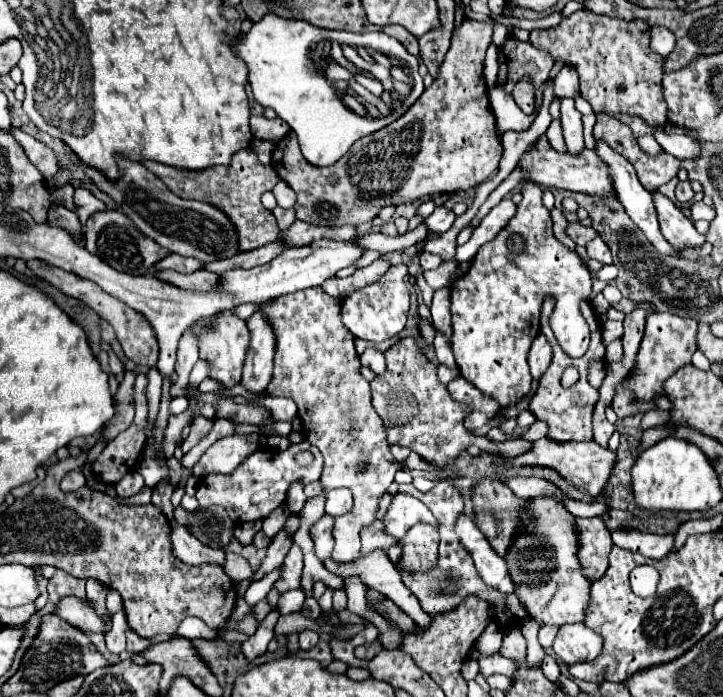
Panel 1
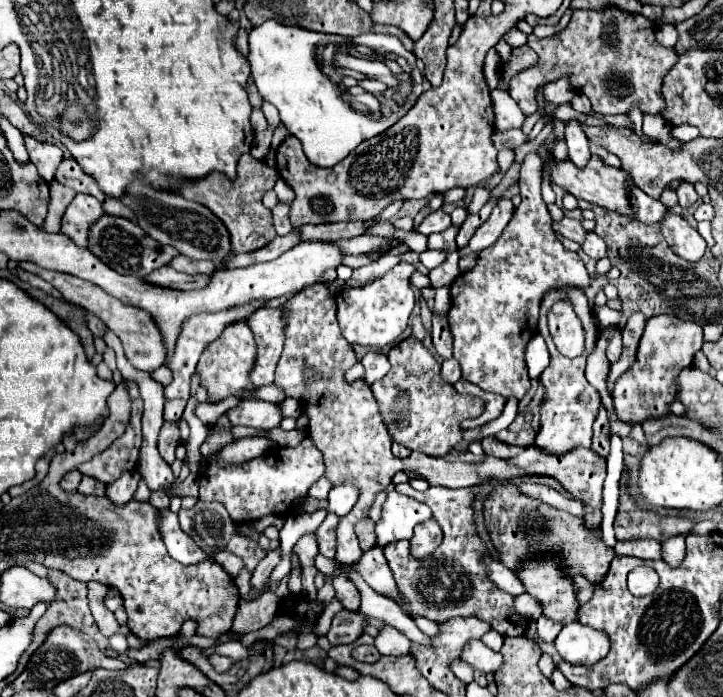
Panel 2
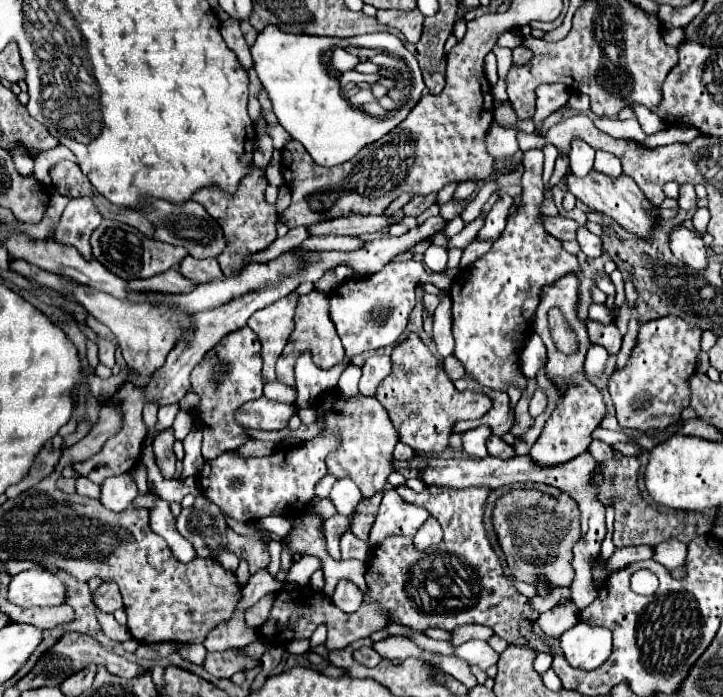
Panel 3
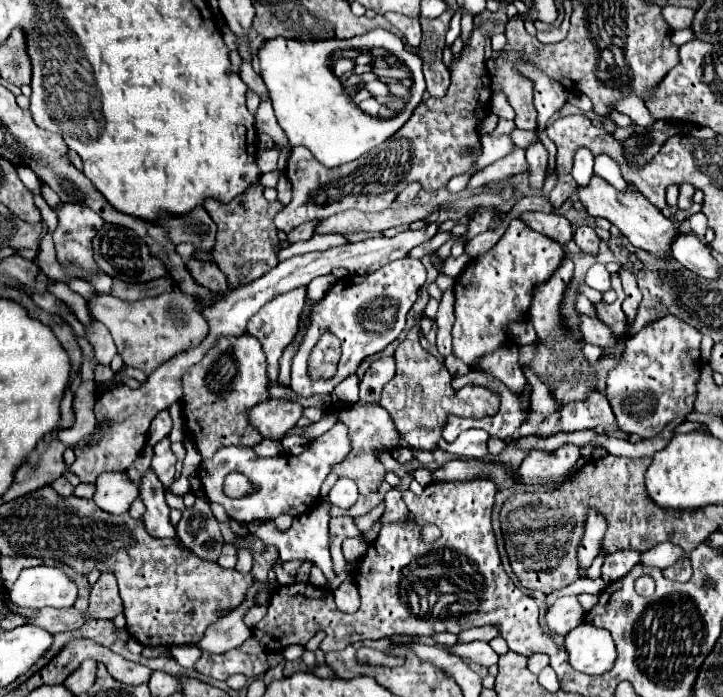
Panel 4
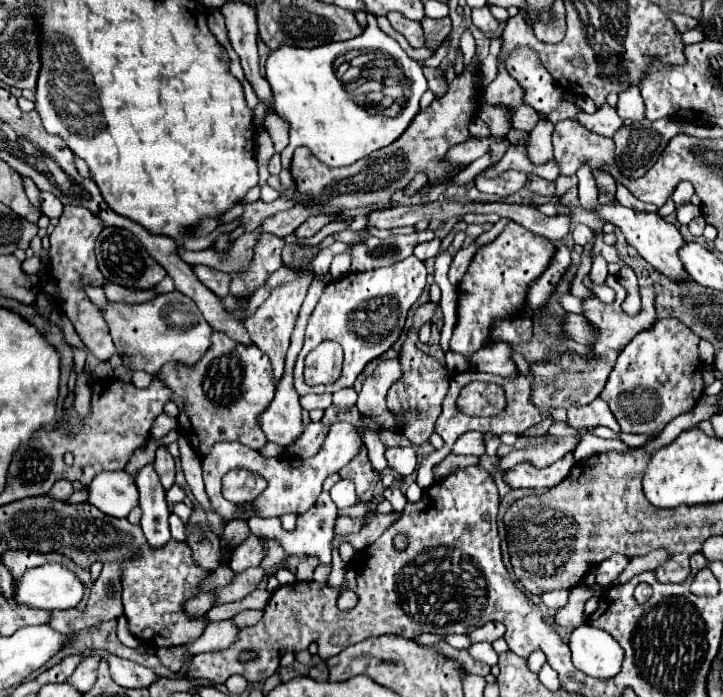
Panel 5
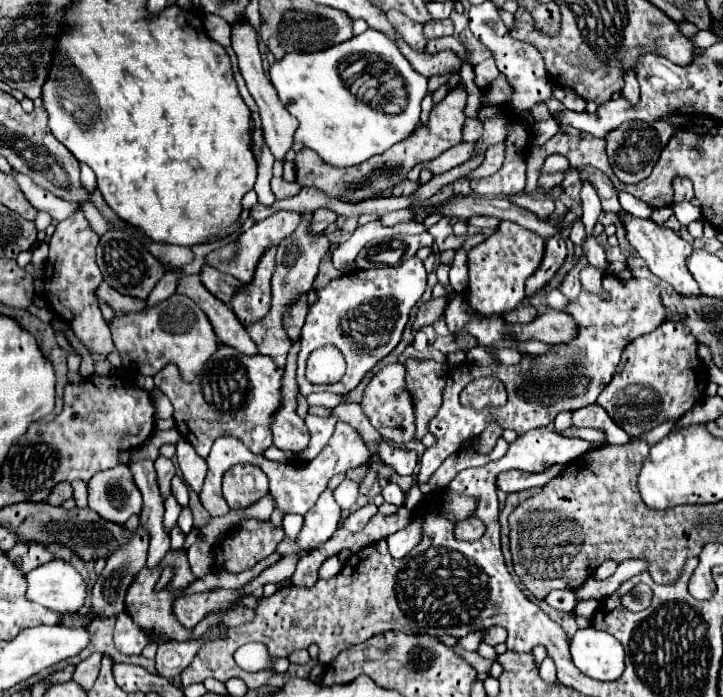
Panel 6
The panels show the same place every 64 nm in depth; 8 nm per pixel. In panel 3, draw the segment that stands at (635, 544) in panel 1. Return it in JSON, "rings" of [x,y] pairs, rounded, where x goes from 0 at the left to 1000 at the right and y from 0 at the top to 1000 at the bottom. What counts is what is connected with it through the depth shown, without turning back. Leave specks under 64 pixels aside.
{"rings":[[[902,783],[852,786],[852,792],[841,801],[841,821],[849,821],[852,815],[860,815],[863,809],[882,806],[882,803],[896,803],[896,801],[905,801],[905,786]]]}

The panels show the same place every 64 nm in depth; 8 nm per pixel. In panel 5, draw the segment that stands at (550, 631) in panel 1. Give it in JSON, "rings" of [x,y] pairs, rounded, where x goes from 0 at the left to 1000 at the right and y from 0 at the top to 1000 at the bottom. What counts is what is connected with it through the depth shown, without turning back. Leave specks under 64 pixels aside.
{"rings":[[[794,844],[788,846],[788,858],[783,864],[783,869],[772,872],[763,884],[766,895],[772,901],[797,901],[808,892],[808,864],[816,858],[819,852],[808,844]]]}

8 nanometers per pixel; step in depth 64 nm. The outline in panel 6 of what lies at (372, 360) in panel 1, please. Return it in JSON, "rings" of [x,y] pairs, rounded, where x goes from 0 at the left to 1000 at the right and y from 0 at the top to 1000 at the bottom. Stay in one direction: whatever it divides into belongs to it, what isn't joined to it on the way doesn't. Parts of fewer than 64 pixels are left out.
{"rings":[[[553,519],[537,522],[528,531],[523,531],[515,545],[506,551],[501,577],[498,577],[503,594],[512,600],[512,608],[531,626],[545,634],[564,634],[573,626],[573,591],[570,591],[570,574],[564,574],[564,562],[559,562],[559,525]]]}

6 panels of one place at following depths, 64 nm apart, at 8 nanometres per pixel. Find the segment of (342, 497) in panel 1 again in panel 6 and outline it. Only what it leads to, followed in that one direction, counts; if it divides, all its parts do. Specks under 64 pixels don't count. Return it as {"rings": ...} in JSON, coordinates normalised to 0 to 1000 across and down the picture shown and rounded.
{"rings":[[[476,689],[467,700],[462,700],[462,714],[473,732],[481,732],[495,712],[495,694],[487,689]]]}

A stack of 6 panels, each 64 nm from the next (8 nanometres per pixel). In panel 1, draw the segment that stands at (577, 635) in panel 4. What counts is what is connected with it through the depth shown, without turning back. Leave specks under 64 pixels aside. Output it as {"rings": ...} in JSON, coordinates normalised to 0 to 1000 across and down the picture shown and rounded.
{"rings":[[[780,895],[772,901],[763,933],[783,953],[816,950],[830,938],[833,918],[811,895]]]}

